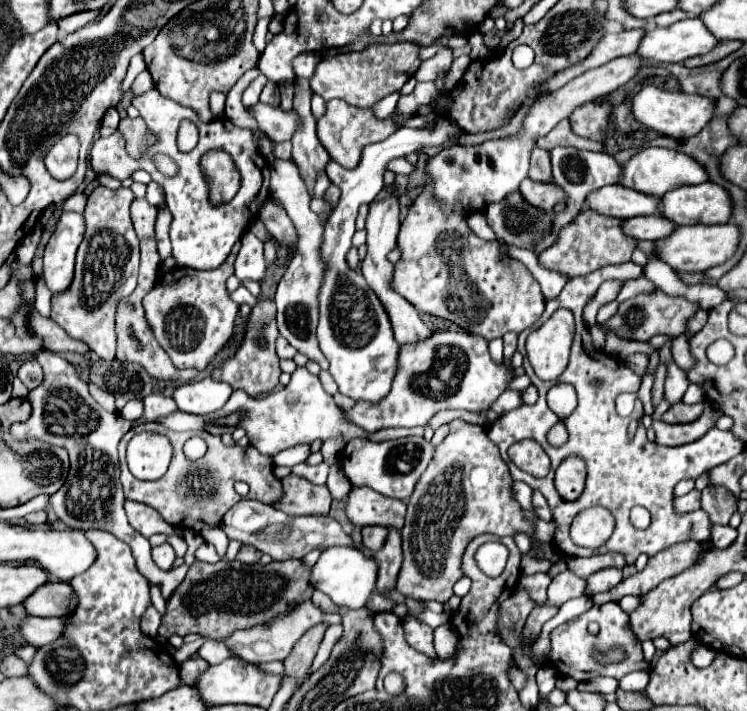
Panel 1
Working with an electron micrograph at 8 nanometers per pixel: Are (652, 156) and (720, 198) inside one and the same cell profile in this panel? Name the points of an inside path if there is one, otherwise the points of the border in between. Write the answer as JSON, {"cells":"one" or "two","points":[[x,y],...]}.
{"cells":"two","points":[[661,198],[663,195],[665,195],[665,193],[668,193],[669,191],[674,191],[675,189],[689,185],[700,185],[701,183],[710,180]]}

